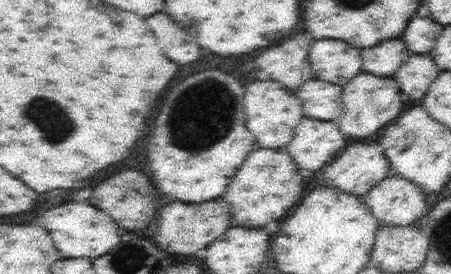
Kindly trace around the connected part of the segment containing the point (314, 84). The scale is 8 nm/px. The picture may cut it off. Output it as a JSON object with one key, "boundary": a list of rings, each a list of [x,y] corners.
{"boundary":[[[316,76],[294,90],[302,100],[305,116],[337,122],[343,114],[342,88],[340,84]]]}

